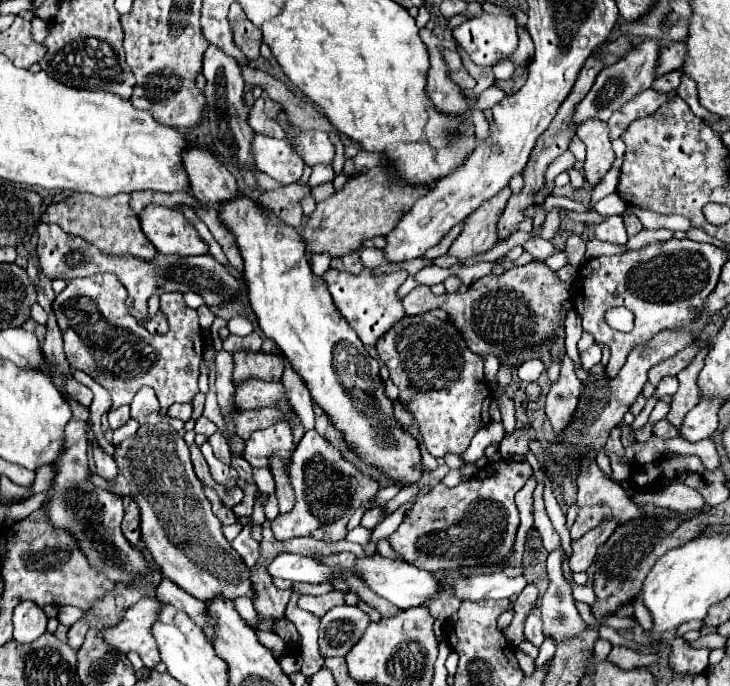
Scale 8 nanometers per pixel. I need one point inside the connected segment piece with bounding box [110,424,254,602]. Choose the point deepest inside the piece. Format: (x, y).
(178, 527)

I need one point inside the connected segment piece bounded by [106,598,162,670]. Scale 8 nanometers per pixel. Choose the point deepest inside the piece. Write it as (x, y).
(134, 632)

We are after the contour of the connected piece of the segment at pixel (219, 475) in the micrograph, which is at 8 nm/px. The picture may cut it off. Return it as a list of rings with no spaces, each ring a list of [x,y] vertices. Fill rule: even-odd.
[[[208,442],[202,444],[202,454],[204,454],[204,458],[206,458],[208,466],[210,466],[212,478],[214,478],[218,484],[226,486],[226,488],[234,488],[234,486],[236,486],[236,480],[238,480],[236,470],[232,466],[224,464],[224,462],[216,460],[216,456],[214,456],[214,452],[212,452],[212,446],[210,446]]]

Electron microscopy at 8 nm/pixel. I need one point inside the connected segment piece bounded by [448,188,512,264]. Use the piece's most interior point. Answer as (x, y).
(479, 233)

